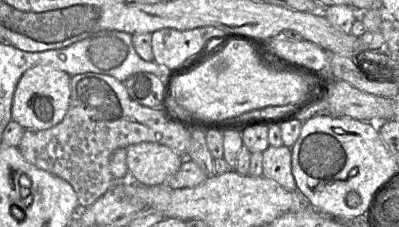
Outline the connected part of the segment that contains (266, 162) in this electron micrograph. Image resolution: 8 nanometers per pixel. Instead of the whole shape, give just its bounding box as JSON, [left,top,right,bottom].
[263,145,297,191]

